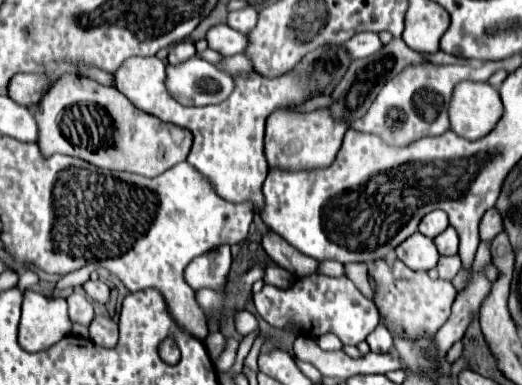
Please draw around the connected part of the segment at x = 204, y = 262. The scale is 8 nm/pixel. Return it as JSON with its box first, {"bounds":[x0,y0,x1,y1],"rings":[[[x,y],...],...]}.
{"bounds":[184,246,232,290],"rings":[[[220,246],[212,252],[194,258],[184,270],[184,280],[192,290],[222,288],[226,276],[230,274],[230,264],[232,264],[230,246]]]}

